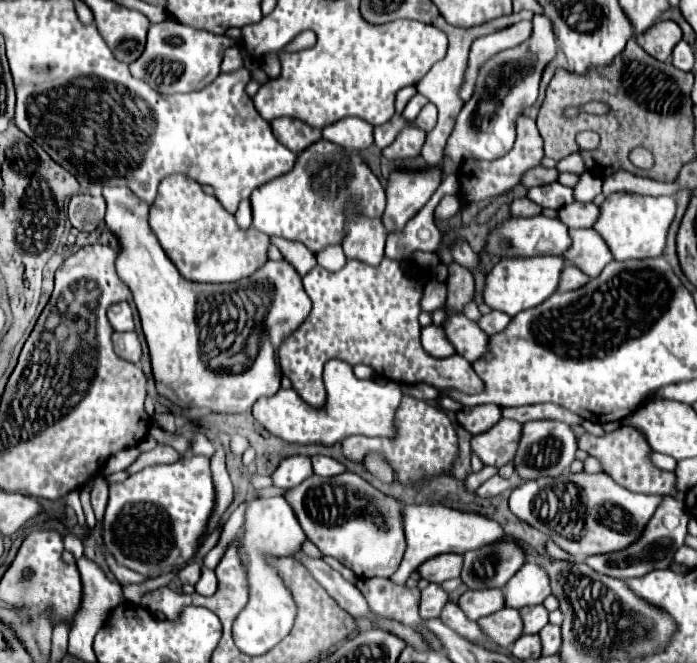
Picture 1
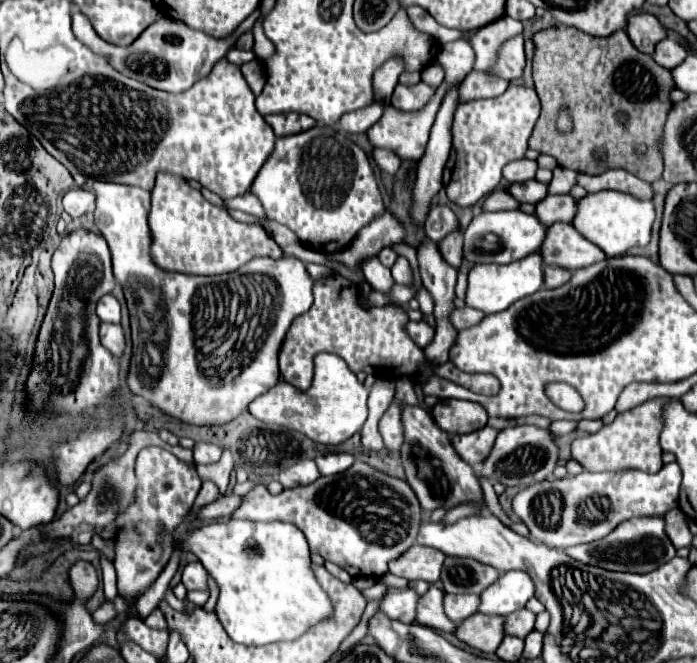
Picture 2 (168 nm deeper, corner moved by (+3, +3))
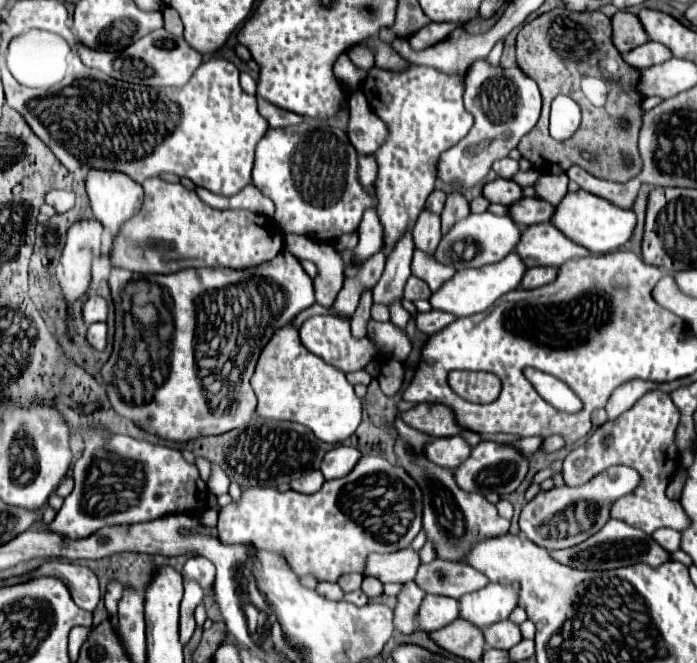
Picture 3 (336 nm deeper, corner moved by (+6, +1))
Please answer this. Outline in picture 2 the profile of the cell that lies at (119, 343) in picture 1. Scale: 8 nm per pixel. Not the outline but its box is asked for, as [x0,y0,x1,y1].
[100,323,126,357]

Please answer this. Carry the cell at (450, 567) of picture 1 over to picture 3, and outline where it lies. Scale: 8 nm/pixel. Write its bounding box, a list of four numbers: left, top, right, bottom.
[365,547,419,583]

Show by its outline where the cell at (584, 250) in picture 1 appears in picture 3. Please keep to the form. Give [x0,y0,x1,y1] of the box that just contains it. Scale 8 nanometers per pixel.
[517,223,589,267]

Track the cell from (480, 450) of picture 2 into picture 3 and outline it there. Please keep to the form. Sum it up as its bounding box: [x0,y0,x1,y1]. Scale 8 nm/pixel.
[425,437,471,469]

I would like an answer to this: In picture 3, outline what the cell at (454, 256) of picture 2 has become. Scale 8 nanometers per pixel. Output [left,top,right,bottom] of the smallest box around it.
[441,191,469,233]

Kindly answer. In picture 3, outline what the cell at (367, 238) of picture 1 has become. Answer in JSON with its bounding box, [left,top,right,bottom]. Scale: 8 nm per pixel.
[389,301,411,329]

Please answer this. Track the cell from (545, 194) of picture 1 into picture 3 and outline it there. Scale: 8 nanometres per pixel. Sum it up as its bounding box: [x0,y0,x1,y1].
[481,179,523,205]

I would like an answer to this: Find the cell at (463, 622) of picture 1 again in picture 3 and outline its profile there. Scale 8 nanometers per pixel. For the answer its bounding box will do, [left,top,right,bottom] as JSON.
[393,581,425,633]

